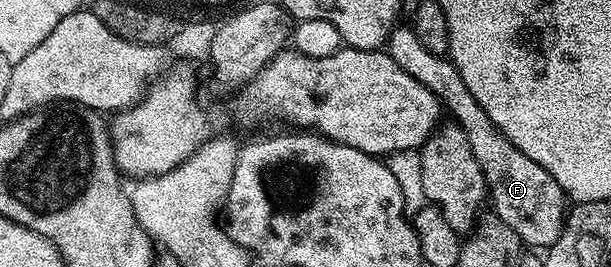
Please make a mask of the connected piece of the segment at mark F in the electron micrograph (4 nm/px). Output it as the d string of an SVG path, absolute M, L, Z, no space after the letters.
M397 25L393 27L388 35L386 44L388 56L402 68L405 73L410 73L414 81L422 81L430 93L434 93L440 99L443 110L448 111L451 118L466 133L466 141L470 141L470 149L474 149L474 157L484 174L484 180L488 186L490 196L490 207L495 215L499 217L514 233L518 233L521 244L525 248L541 247L547 249L558 241L558 237L564 228L566 218L566 196L563 189L538 165L538 161L530 161L522 149L514 146L507 137L486 117L482 105L474 98L474 93L462 81L462 73L452 60L443 56L430 53L422 41L412 32L411 26Z

